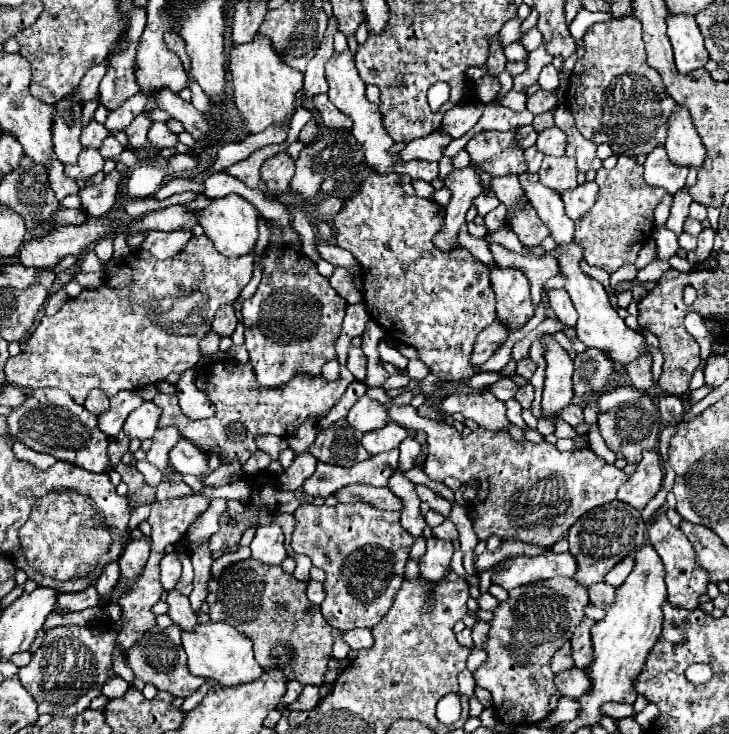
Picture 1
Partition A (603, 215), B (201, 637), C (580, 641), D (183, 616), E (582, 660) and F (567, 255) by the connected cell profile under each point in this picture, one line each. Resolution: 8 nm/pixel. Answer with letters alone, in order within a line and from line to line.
A
B
C E
D
F

